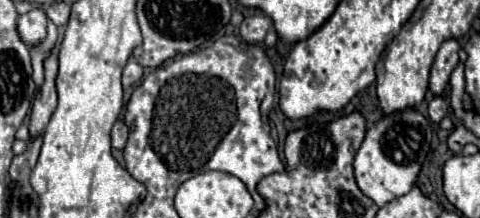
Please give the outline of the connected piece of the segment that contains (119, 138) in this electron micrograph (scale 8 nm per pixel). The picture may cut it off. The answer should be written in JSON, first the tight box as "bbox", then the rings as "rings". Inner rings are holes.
{"bbox":[111,119,129,149],"rings":[[[119,119],[119,121],[113,125],[113,131],[111,131],[113,147],[115,147],[115,149],[123,149],[123,147],[125,147],[125,143],[127,143],[127,137],[129,137],[129,129],[127,129],[125,121],[121,121],[121,119]]]}

